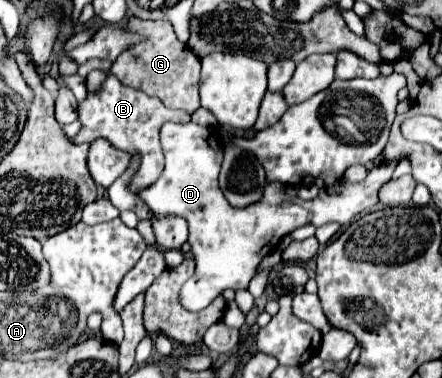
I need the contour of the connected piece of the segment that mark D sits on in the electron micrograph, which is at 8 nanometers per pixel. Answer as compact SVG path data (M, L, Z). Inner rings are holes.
M165 123L161 127L161 149L163 149L163 155L165 155L165 171L163 175L159 177L157 183L153 183L147 191L141 191L139 197L145 199L145 203L153 209L153 213L163 213L163 215L171 215L171 213L177 213L177 215L183 215L187 219L189 227L188 242L191 245L191 253L197 261L197 269L195 269L195 275L190 277L182 286L179 302L183 303L183 307L187 307L189 311L201 311L205 309L223 289L247 289L259 261L269 255L271 251L277 249L279 241L283 235L291 233L293 229L297 227L303 227L307 223L313 223L315 227L321 227L329 221L337 221L341 225L349 223L355 215L359 215L361 211L367 211L367 209L373 209L379 205L379 189L391 179L397 163L401 159L405 159L405 155L401 155L399 159L393 159L393 161L379 161L375 167L371 167L371 171L367 173L367 177L359 183L349 183L349 181L339 181L339 187L329 187L327 189L321 189L319 191L319 197L315 199L299 199L299 197L289 197L285 191L283 191L283 185L281 183L267 183L265 187L265 195L259 203L255 205L249 205L245 209L235 209L227 203L225 195L221 193L219 189L219 183L217 183L217 177L219 177L219 169L221 169L221 161L223 161L223 141L219 137L219 133L215 129L209 129L209 127L201 127L197 123Z

